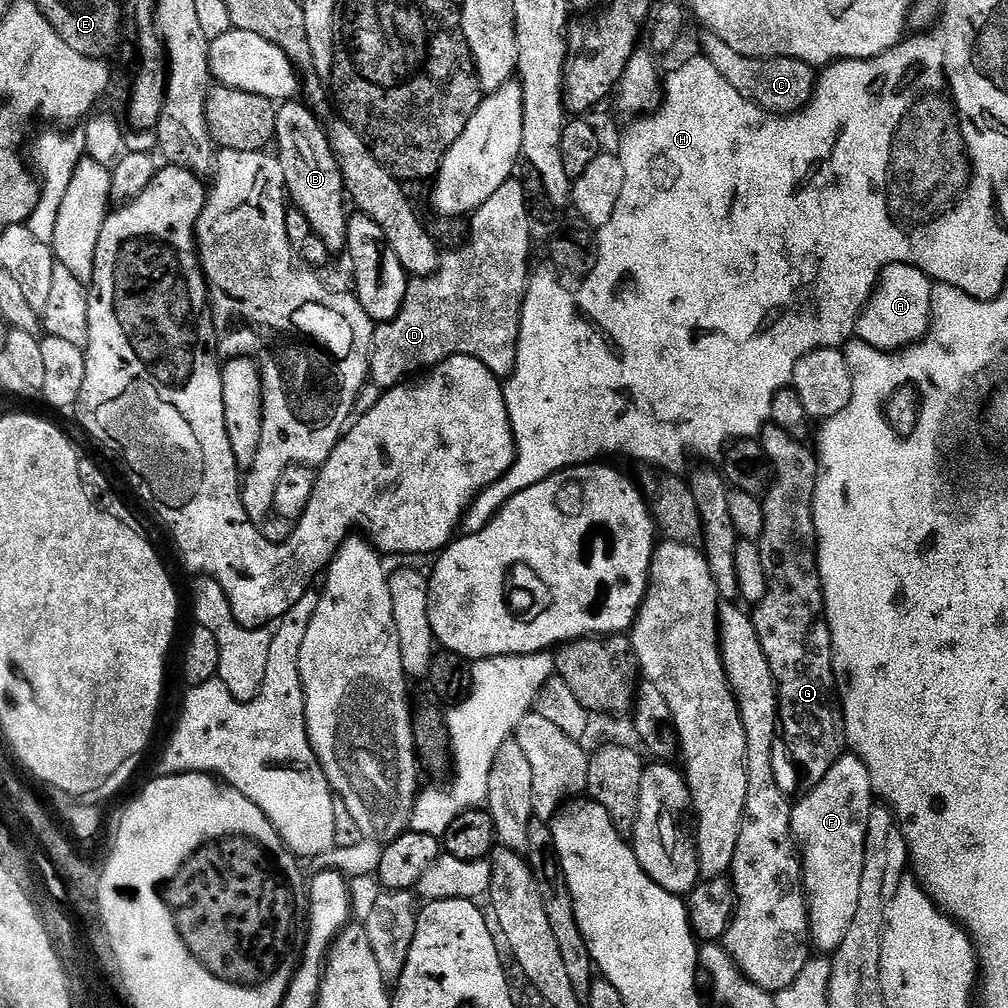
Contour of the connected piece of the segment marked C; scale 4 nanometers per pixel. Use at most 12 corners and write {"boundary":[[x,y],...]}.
{"boundary":[[703,33],[701,53],[742,98],[773,116],[805,108],[815,67],[754,59]]}

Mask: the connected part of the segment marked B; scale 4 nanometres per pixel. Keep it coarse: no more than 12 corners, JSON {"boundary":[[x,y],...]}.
{"boundary":[[307,103],[276,109],[286,196],[329,253],[348,246],[344,179]]}

